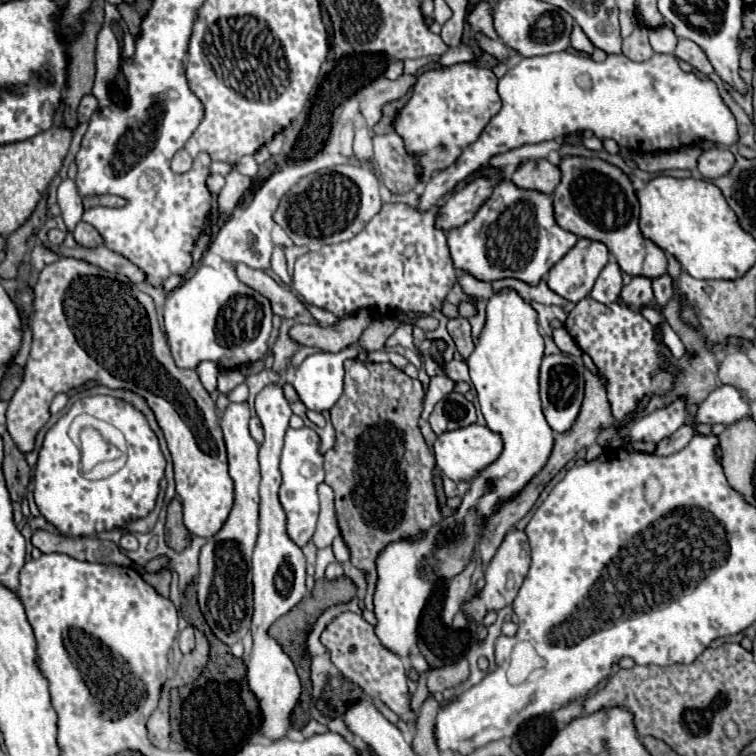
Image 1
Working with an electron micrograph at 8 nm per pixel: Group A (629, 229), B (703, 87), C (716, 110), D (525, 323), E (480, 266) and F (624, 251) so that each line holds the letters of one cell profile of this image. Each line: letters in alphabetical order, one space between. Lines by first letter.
A F
B C
D
E

